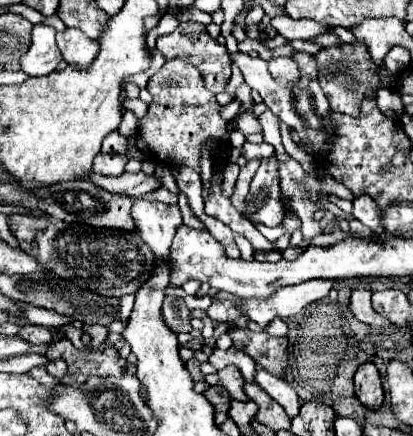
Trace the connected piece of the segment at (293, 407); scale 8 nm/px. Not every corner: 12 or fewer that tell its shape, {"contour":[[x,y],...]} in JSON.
{"contour":[[259,370],[255,378],[289,418],[299,414],[301,400],[289,382]]}

